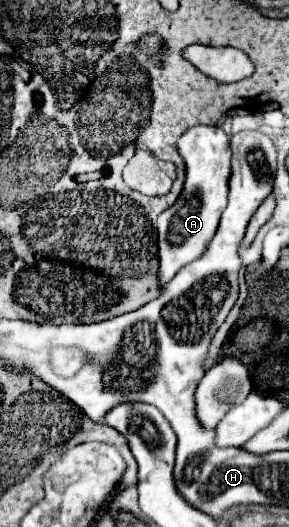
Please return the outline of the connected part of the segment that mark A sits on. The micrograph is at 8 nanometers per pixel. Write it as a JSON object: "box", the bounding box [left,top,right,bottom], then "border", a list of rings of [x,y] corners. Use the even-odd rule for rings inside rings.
{"box":[157,125,231,285],"border":[[[215,125],[191,127],[181,135],[177,147],[179,147],[179,155],[187,165],[187,179],[175,205],[169,207],[165,213],[161,213],[157,219],[157,229],[159,229],[157,283],[159,285],[167,285],[173,279],[173,275],[181,267],[185,267],[185,263],[191,263],[193,259],[199,259],[205,253],[205,247],[209,247],[217,231],[219,217],[227,207],[231,149],[229,149],[229,137],[223,133],[223,129]]]}

